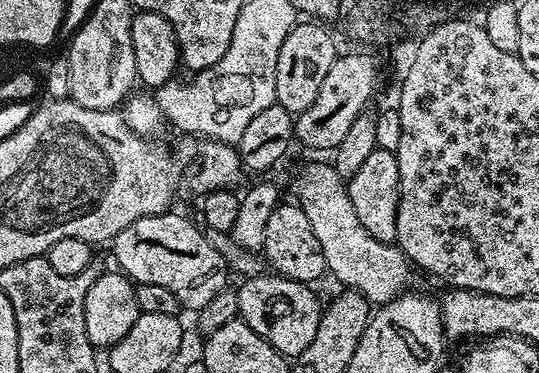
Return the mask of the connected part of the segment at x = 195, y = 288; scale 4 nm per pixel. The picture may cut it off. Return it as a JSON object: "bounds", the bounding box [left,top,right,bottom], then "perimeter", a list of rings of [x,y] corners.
{"bounds":[111,211,229,311],"perimeter":[[[168,211],[137,219],[118,233],[111,242],[116,265],[136,284],[154,283],[168,288],[184,310],[197,311],[226,288],[229,271],[217,249],[185,217]]]}

